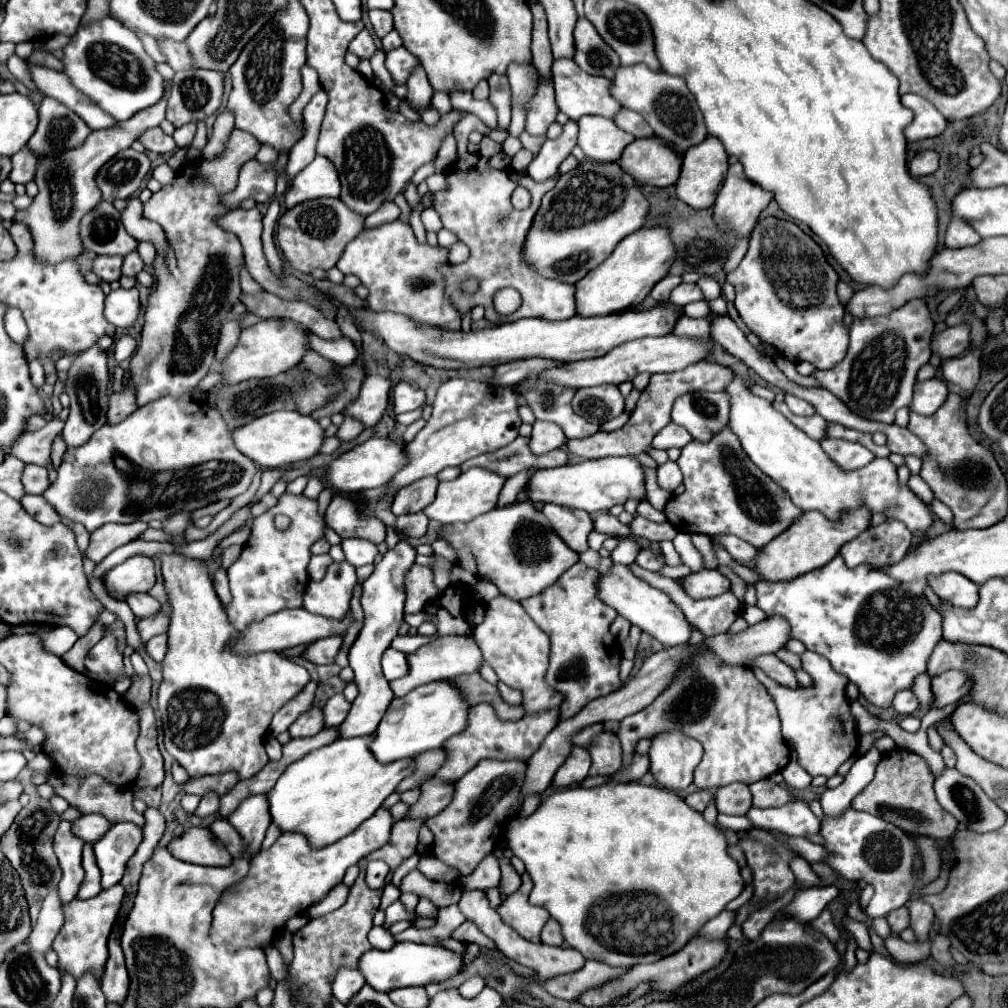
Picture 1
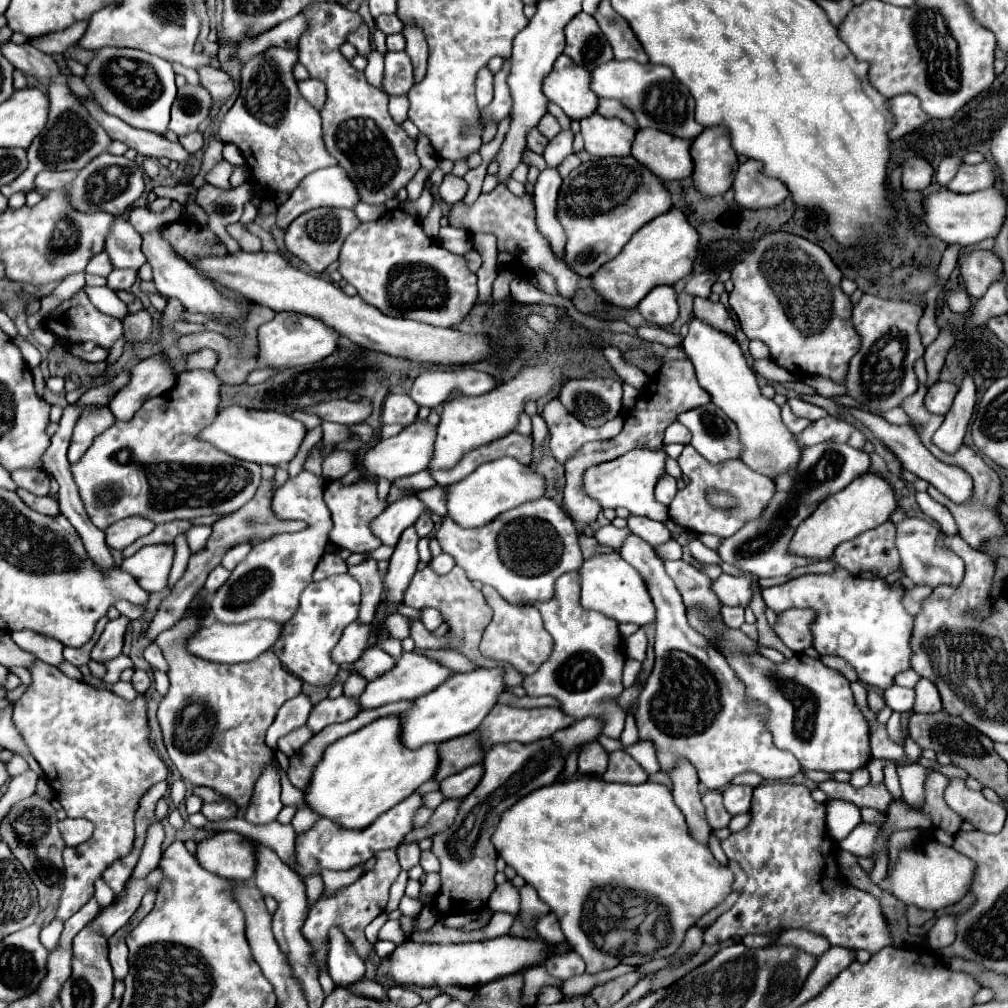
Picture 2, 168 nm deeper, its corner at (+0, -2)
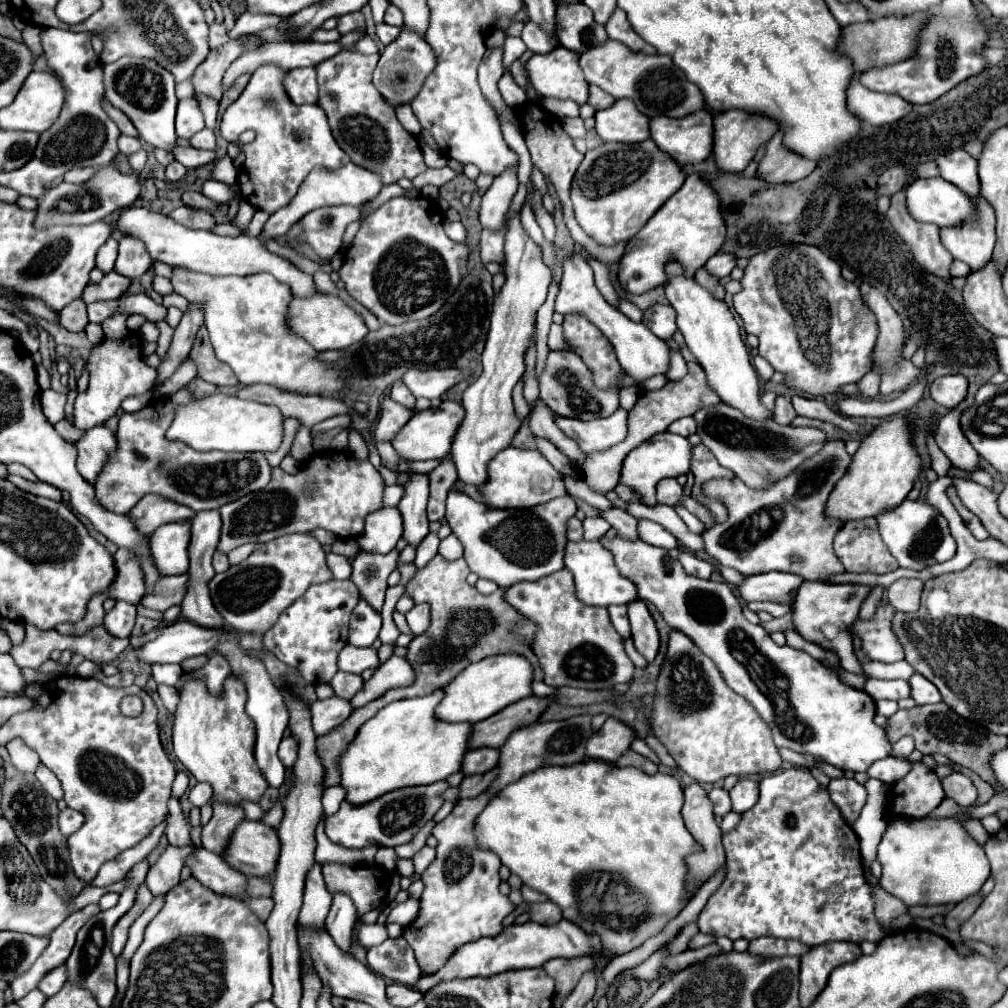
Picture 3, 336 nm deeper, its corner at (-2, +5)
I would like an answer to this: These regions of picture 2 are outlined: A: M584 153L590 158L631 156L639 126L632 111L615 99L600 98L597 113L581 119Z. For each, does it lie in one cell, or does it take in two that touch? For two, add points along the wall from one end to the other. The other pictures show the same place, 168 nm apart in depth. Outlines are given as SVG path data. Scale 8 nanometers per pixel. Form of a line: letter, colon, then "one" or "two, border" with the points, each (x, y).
A: two, border (597, 113), (606, 117), (619, 118), (636, 130)

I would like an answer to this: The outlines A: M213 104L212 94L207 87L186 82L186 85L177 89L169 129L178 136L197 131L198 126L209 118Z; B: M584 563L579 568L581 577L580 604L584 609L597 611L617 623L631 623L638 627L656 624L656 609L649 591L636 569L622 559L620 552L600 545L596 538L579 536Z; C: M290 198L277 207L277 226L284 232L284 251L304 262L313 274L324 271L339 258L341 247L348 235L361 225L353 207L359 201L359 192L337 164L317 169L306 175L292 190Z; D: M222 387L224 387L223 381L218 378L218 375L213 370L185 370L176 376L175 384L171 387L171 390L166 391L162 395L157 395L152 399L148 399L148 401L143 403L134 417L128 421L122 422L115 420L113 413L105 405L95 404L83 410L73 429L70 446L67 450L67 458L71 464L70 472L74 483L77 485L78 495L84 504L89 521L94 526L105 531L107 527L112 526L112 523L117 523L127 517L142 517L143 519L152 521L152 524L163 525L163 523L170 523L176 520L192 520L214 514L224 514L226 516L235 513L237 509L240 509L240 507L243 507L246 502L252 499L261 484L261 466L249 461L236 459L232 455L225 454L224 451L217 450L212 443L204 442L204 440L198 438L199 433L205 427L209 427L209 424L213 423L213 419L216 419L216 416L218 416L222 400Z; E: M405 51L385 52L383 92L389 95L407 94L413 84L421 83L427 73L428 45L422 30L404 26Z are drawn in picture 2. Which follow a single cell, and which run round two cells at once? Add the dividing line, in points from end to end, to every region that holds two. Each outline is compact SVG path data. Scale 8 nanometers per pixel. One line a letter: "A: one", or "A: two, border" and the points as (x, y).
A: one
B: two, border (612, 550), (603, 554), (595, 554), (585, 560)
C: two, border (352, 209), (335, 206), (317, 206), (305, 210), (285, 230)
D: two, border (115, 420), (91, 442), (81, 457), (70, 463)
E: two, border (405, 51), (412, 65), (413, 83)

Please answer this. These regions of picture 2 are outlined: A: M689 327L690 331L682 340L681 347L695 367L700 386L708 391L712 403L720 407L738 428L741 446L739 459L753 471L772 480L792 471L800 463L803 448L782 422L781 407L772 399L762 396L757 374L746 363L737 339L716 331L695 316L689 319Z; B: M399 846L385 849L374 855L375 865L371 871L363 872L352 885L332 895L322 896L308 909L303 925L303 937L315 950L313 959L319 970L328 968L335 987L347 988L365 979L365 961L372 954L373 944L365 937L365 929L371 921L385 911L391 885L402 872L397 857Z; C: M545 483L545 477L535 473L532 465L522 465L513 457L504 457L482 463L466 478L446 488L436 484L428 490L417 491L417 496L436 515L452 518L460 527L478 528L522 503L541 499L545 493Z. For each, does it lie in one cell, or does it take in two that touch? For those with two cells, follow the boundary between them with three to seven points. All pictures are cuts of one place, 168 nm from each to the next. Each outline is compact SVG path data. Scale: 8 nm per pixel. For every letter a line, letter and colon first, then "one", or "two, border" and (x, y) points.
A: one
B: two, border (364, 961), (355, 952), (342, 932), (335, 926), (328, 933), (327, 967)
C: two, border (443, 488), (445, 502), (445, 516)

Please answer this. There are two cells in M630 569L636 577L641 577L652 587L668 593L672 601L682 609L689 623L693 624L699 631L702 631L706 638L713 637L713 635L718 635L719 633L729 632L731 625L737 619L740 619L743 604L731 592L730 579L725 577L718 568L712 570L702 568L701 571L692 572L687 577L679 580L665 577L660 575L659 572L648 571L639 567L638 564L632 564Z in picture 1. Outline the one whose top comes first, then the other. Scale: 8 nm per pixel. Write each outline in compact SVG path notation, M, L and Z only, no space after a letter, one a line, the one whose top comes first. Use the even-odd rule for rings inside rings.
M632 564L630 569L634 572L636 577L641 577L641 579L647 581L652 587L656 587L656 589L668 593L672 598L672 601L682 609L682 612L689 623L693 624L693 626L698 628L699 631L702 631L706 638L713 637L713 635L718 635L719 633L729 632L731 625L734 624L737 619L740 619L743 604L741 604L740 600L738 600L732 592L727 592L714 598L702 600L692 599L692 597L686 594L681 586L679 586L677 580L672 579L672 577L665 577L664 575L660 575L659 572L648 571L639 567L638 564Z
M702 568L701 571L692 572L677 582L686 594L697 600L714 598L731 592L730 579L718 568L712 570Z

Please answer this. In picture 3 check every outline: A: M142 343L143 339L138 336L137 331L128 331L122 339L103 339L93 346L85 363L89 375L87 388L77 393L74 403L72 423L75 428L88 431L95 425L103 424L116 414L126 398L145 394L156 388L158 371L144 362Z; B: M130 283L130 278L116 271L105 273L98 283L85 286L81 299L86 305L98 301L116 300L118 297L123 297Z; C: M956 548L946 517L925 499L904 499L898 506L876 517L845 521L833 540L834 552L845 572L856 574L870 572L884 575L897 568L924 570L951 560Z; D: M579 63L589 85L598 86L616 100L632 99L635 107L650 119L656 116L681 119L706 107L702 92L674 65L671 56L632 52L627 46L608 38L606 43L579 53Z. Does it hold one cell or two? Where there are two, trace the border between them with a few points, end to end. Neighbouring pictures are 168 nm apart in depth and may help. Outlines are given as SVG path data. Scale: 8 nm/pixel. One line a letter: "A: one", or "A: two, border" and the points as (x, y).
A: one
B: one
C: two, border (875, 517), (879, 536), (899, 567)
D: one

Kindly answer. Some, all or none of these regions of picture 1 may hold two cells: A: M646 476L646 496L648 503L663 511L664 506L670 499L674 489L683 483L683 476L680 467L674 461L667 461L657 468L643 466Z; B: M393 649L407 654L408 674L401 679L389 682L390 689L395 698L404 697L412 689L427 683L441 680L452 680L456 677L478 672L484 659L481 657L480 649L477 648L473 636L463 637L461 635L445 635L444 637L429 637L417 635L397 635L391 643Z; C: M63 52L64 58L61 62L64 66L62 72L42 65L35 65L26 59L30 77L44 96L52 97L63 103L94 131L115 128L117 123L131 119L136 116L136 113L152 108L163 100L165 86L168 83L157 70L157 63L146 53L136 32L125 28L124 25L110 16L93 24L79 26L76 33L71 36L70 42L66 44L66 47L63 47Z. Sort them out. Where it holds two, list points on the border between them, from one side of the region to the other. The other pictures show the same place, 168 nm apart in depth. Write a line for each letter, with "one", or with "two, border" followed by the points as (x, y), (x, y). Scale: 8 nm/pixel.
A: two, border (655, 468), (656, 482), (671, 494)
B: two, border (431, 639), (419, 647), (407, 654)
C: two, border (62, 72), (78, 89), (84, 92), (118, 122)

